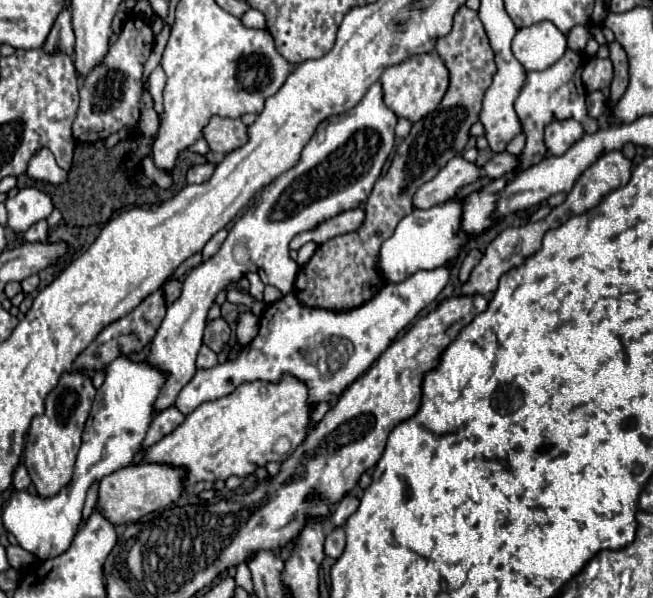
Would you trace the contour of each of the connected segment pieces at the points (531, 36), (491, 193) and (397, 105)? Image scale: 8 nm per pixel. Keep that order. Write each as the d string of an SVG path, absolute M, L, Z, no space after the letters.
M534 23L516 31L512 39L512 53L526 71L540 71L550 67L564 55L566 35L554 23Z
M508 173L502 179L494 179L484 189L474 191L466 197L462 207L462 229L466 233L482 235L486 229L492 227L492 211L496 207L498 193L510 177L514 177L514 173Z
M422 53L422 55L414 55L406 61L402 61L400 65L388 67L384 71L384 75L380 77L380 81L384 87L386 107L390 107L396 117L404 117L410 123L416 123L438 107L438 103L442 101L442 97L448 89L450 79L448 79L448 69L438 55Z

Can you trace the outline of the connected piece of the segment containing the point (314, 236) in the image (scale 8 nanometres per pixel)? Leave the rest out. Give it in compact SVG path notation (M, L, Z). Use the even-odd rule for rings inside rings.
M364 209L344 211L344 213L340 213L338 217L320 223L316 229L296 235L296 237L290 241L290 249L296 251L296 249L300 249L304 243L308 243L308 241L314 241L314 243L320 245L320 243L324 243L324 241L328 241L328 239L332 239L332 237L336 237L336 235L344 235L344 233L356 231L356 227L360 227L360 223L364 223Z

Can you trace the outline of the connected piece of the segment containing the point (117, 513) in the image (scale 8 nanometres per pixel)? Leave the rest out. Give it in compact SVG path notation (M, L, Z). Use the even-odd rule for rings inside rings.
M140 463L140 465L128 465L98 483L98 503L96 509L112 523L112 525L126 525L134 523L140 517L164 509L172 505L182 489L184 489L184 469L172 467L172 465L156 465L156 463Z

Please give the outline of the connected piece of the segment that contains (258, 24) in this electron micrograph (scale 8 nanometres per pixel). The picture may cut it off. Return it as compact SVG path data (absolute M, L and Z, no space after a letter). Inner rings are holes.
M250 9L250 11L242 17L242 23L244 23L246 27L252 27L252 29L264 29L264 25L266 25L266 17L264 17L260 11Z

